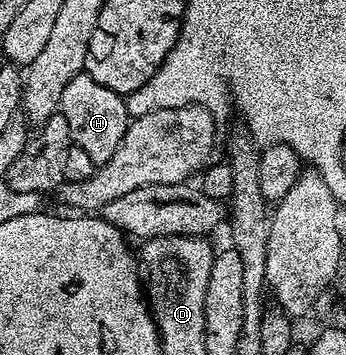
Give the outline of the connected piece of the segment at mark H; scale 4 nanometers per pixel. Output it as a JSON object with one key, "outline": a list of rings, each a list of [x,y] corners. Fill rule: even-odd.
{"outline":[[[86,73],[78,74],[70,85],[62,91],[58,113],[66,117],[66,125],[70,125],[70,137],[73,144],[86,149],[90,161],[102,165],[114,157],[114,151],[122,141],[130,122],[128,105],[125,96],[114,93],[114,89],[106,89],[106,85],[98,85],[94,77]]]}

